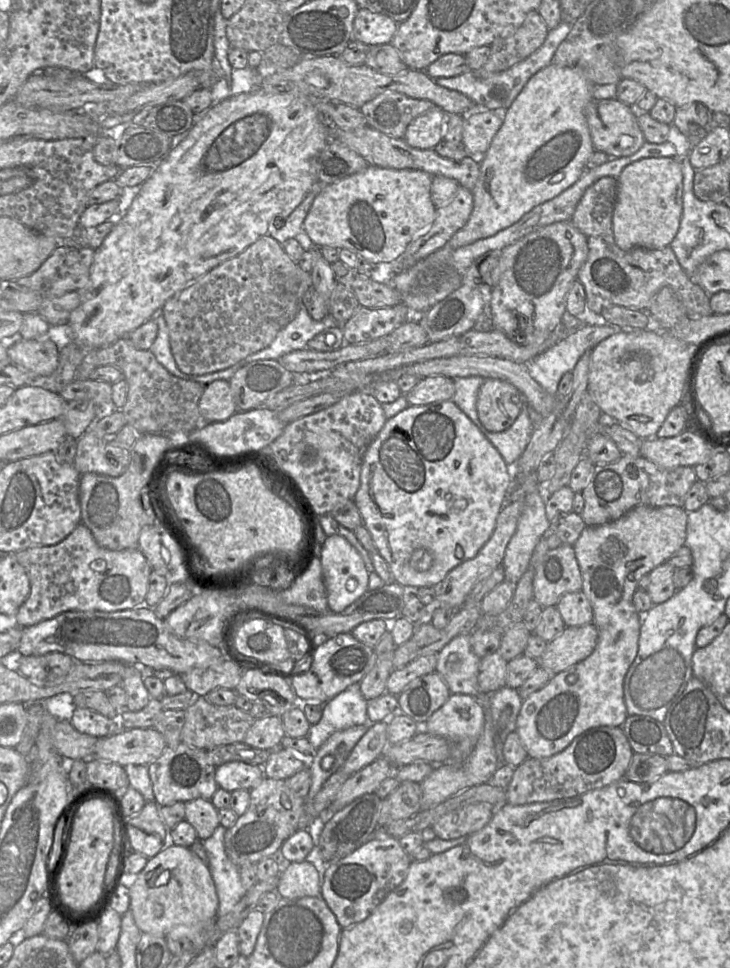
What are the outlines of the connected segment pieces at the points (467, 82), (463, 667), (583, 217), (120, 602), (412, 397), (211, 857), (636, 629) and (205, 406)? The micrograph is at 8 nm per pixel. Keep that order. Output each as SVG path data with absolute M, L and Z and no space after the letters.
M562 21L557 27L549 29L543 44L536 51L504 71L493 73L486 78L479 78L476 76L475 71L467 70L458 76L440 77L434 79L434 81L439 86L466 95L471 99L476 110L490 110L502 113L512 104L528 80L539 70L551 64L557 47L569 34L571 25L567 21Z
M464 633L448 642L437 654L436 672L442 677L452 694L466 694L480 697L483 702L486 696L482 695L478 685L478 674L481 658L472 650L470 634Z
M617 178L598 179L585 190L570 219L587 239L588 255L577 279L585 289L588 317L599 318L601 312L611 306L647 311L652 298L663 287L670 287L675 292L688 316L712 315L710 295L683 270L670 246L624 251L616 245L612 230L616 190Z
M83 523L78 524L70 535L56 545L27 548L16 552L15 556L26 570L31 588L28 598L15 616L17 626L21 628L35 625L68 611L116 612L145 604L152 567L142 552L139 549L112 551L102 548Z
M434 375L420 379L419 383L405 396L410 405L420 406L437 401L452 400L454 394L454 379L447 376Z
M220 824L209 838L202 841L219 899L217 917L229 913L247 892L241 883L239 867L226 854L224 846L226 830L227 828Z
M639 505L617 520L586 526L573 545L582 575L582 591L593 609L593 624L598 631L597 645L584 660L552 676L541 689L523 700L517 720L518 733L528 757L549 757L564 750L572 740L598 726L622 726L628 713L624 701L624 678L638 652L641 615L633 604L638 582L645 574L665 563L686 540L688 512L683 507Z
M215 380L206 385L199 400L199 411L203 423L223 422L236 413L229 381Z

